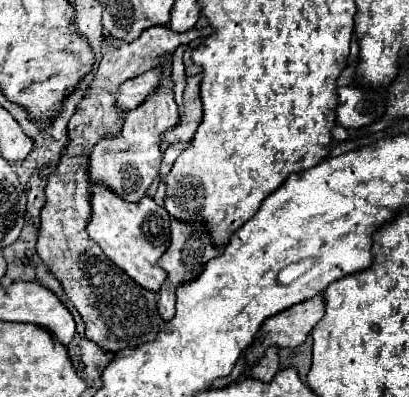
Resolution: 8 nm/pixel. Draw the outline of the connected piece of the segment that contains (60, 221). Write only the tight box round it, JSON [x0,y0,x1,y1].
[37,26,211,352]

